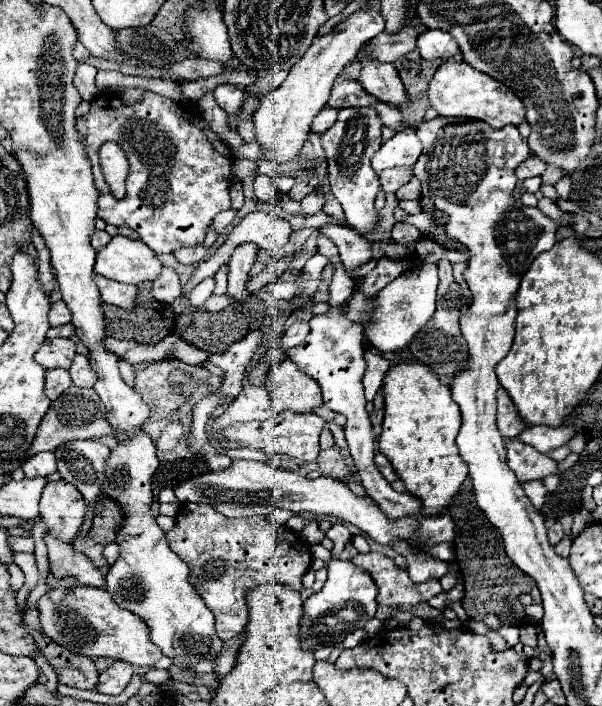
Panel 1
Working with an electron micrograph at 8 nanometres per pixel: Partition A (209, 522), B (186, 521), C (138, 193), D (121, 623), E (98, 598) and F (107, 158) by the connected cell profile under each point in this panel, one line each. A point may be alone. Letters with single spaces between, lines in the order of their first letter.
A B
C
D E
F

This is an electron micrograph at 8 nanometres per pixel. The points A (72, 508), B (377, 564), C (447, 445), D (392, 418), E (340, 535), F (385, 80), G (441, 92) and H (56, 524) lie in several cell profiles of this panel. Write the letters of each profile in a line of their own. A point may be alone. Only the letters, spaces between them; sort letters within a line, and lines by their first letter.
A H
B
C D
E
F
G

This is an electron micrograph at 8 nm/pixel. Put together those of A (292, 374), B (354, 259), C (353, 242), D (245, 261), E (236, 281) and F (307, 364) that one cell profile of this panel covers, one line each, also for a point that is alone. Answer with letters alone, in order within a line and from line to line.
A
B C
D E
F

